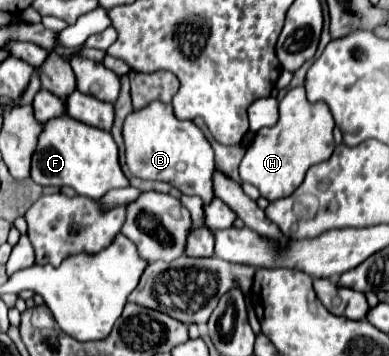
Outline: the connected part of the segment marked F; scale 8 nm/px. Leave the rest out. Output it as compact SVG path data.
M68 115L50 119L50 123L42 125L42 133L32 155L30 179L34 183L40 181L40 185L68 185L78 195L90 199L100 199L106 191L116 187L128 187L128 179L118 163L118 149L112 135L108 131L84 125Z

